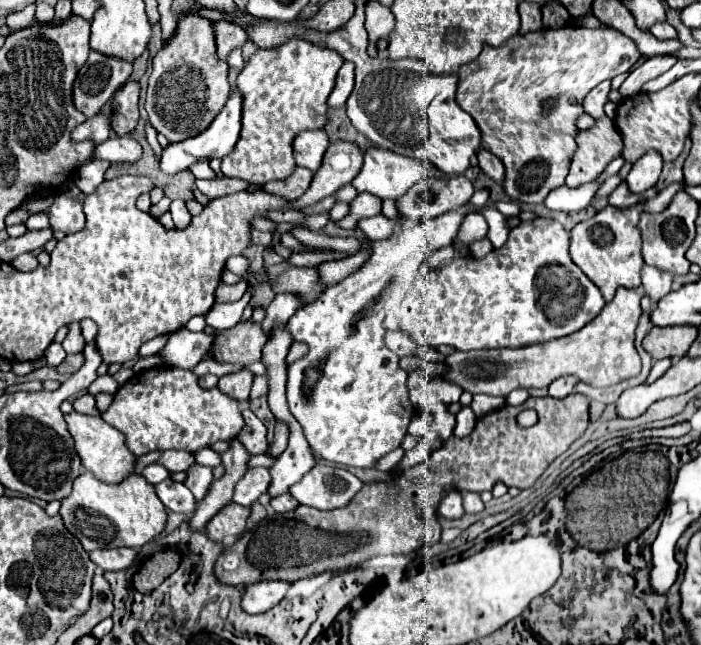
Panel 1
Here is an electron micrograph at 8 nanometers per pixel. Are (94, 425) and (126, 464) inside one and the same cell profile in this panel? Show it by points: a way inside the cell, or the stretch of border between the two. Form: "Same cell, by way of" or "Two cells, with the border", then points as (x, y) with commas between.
Same cell, by way of (100, 442), (120, 466)

